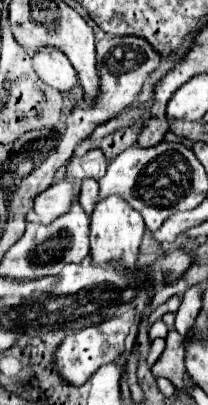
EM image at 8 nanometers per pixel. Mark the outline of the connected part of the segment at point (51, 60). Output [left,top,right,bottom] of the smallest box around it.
[24,46,78,92]

